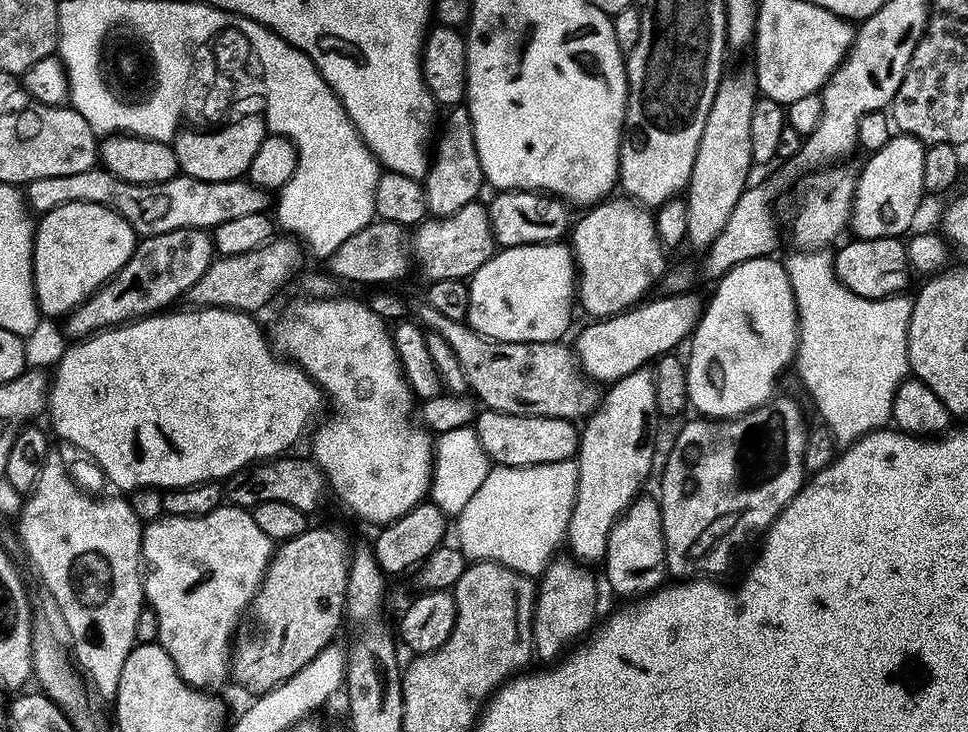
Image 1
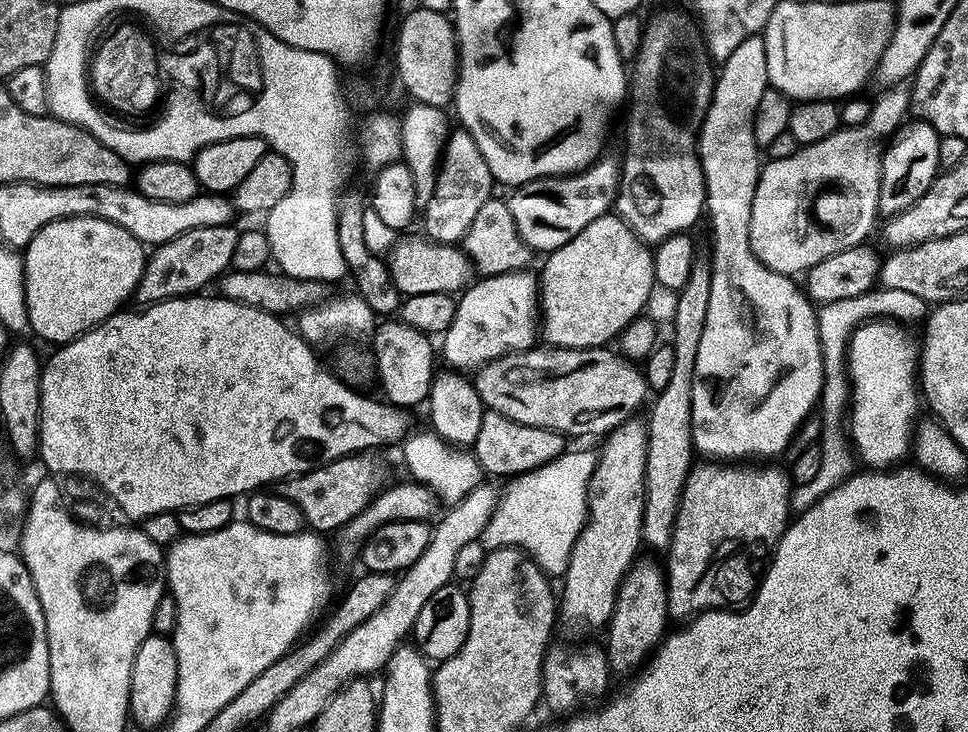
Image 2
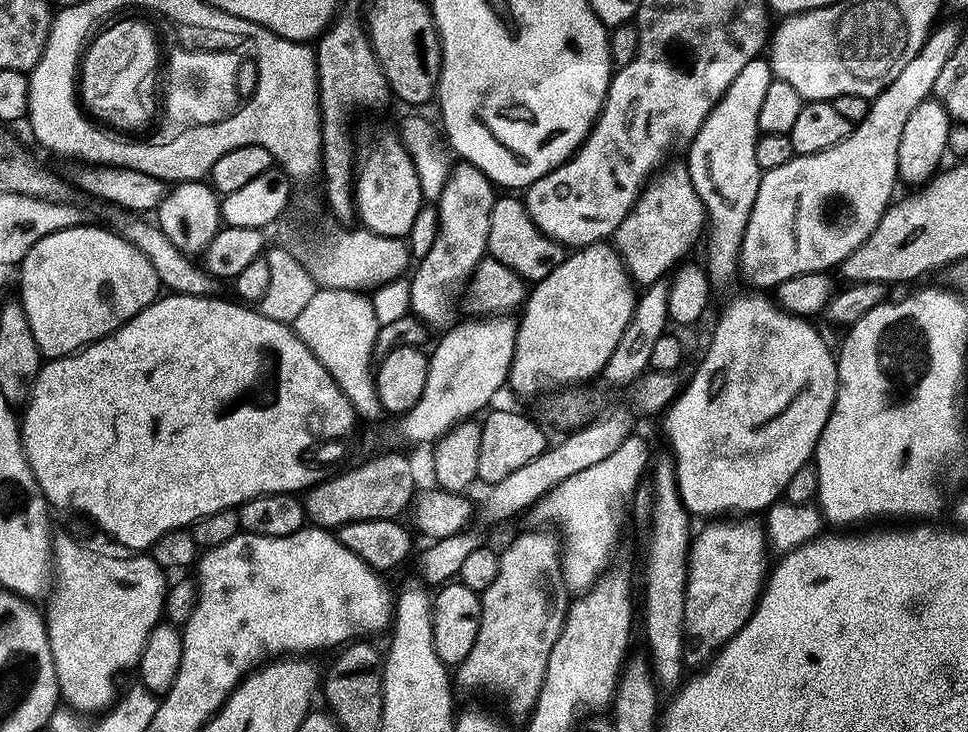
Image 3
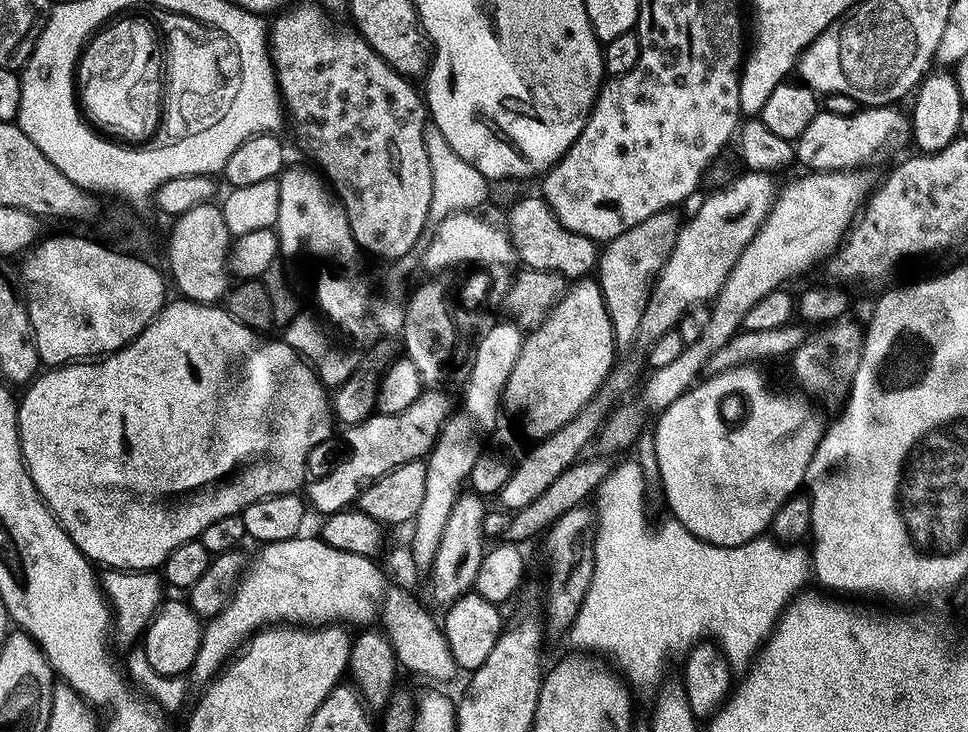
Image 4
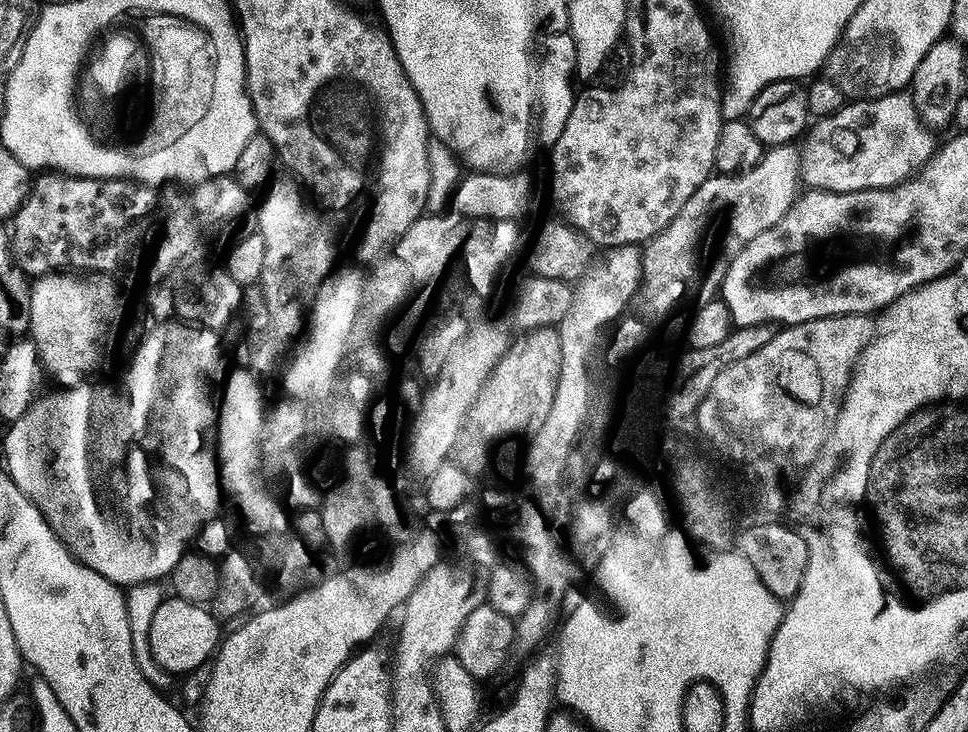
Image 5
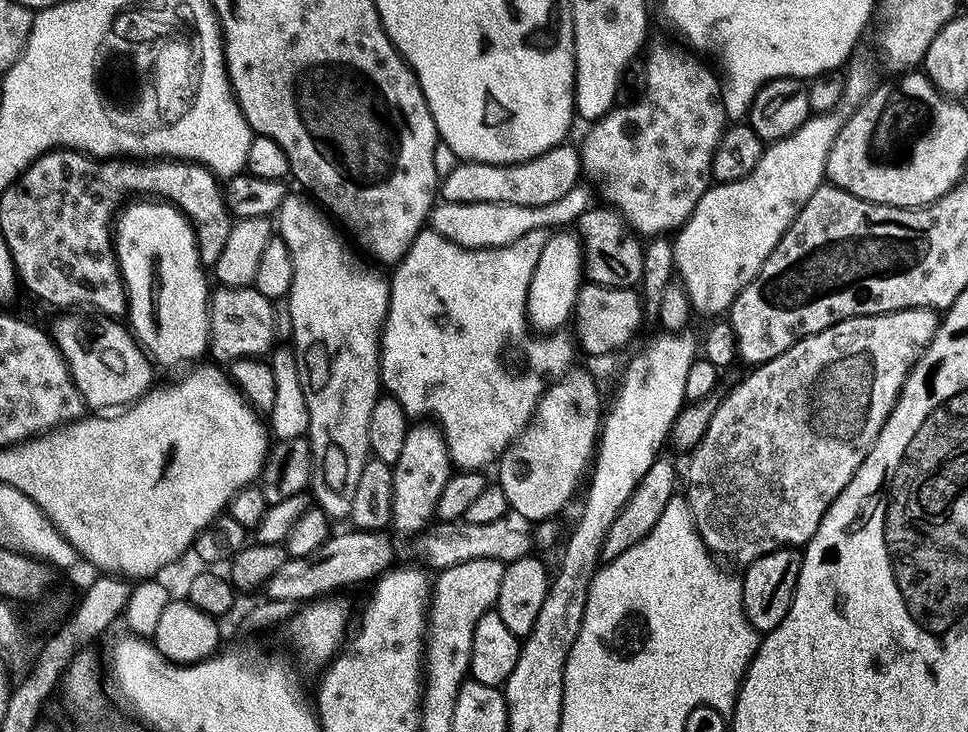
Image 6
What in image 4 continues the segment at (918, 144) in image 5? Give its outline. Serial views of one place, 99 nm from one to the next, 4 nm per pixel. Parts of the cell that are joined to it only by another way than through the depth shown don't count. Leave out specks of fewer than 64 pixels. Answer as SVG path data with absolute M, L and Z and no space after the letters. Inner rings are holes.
M864 106L849 116L817 111L806 130L794 142L795 163L801 169L814 172L847 172L860 170L868 164L888 143L908 144L910 120L896 106Z

